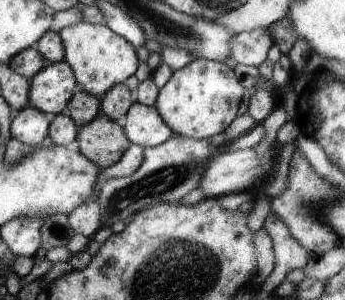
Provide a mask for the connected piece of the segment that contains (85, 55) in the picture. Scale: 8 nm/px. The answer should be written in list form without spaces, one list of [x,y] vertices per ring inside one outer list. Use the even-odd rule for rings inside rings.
[[[81,22],[64,27],[58,34],[64,45],[64,61],[70,64],[75,72],[78,90],[83,90],[99,100],[109,89],[123,84],[125,79],[129,79],[137,71],[139,61],[133,44],[106,25]]]

